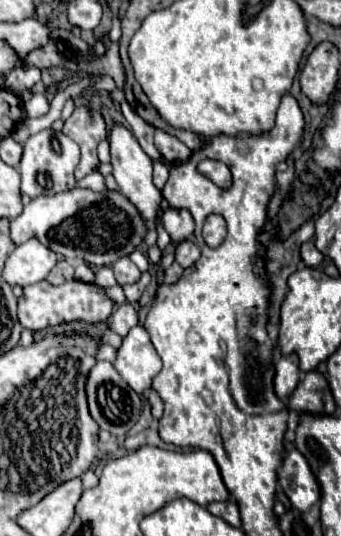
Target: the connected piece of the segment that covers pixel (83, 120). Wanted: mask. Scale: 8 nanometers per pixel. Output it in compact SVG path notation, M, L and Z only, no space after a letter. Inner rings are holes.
M77 106L65 122L63 134L81 146L81 162L75 170L75 178L81 180L99 166L97 144L107 138L107 124L99 110L93 110L91 106Z

